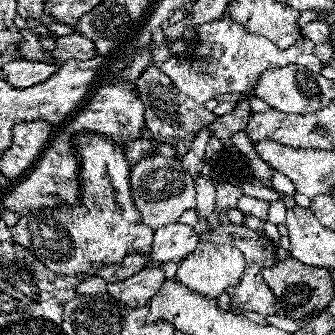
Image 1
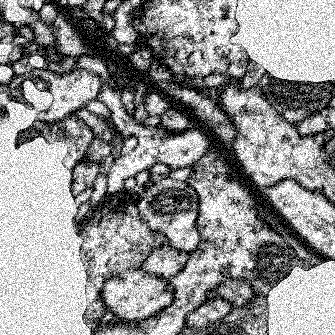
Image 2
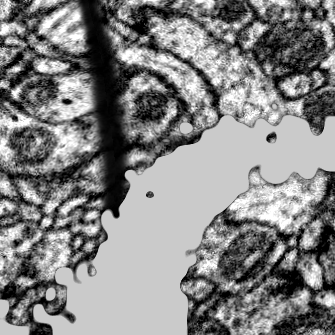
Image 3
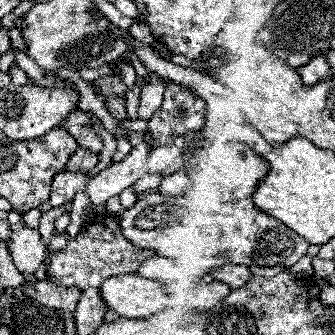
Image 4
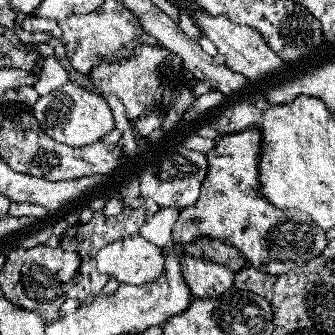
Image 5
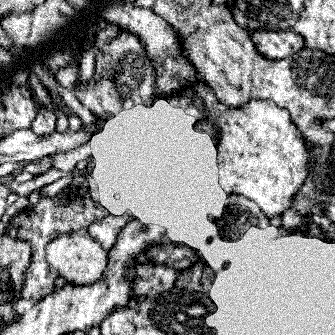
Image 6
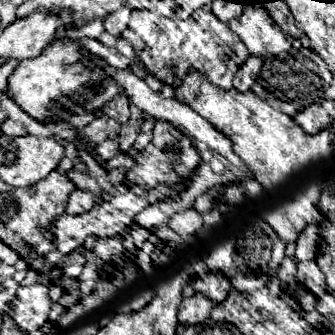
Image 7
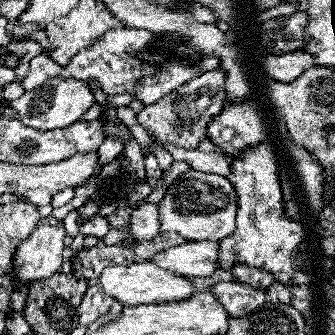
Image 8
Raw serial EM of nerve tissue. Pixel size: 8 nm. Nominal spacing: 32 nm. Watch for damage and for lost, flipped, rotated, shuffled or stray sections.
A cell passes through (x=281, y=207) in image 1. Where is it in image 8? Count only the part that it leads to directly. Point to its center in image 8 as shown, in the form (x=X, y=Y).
(x=71, y=223)

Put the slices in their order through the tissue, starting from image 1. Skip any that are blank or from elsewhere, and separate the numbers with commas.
1, 8, 5, 6, 3, 7, 4, 2

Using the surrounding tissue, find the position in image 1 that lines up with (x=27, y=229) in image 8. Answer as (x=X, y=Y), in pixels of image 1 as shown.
(x=322, y=221)

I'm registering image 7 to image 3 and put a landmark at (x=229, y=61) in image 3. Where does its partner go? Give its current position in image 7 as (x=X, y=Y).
(x=229, y=105)

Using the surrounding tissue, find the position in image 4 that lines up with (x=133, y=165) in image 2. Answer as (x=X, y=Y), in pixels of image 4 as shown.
(x=119, y=180)

